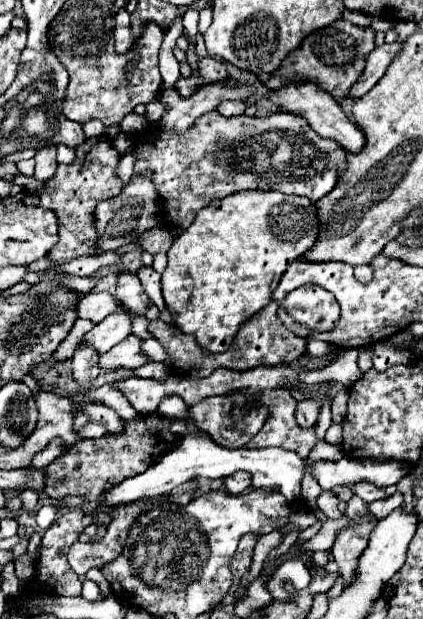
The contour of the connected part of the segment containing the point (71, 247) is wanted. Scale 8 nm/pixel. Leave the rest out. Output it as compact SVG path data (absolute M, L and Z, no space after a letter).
M103 135L89 137L75 147L75 161L57 165L55 177L41 189L41 207L53 209L59 219L59 243L49 251L49 257L55 263L65 263L81 255L95 255L95 251L89 251L89 247L93 247L93 207L97 201L109 199L121 191L123 183L117 177L119 159L121 155L111 139Z

